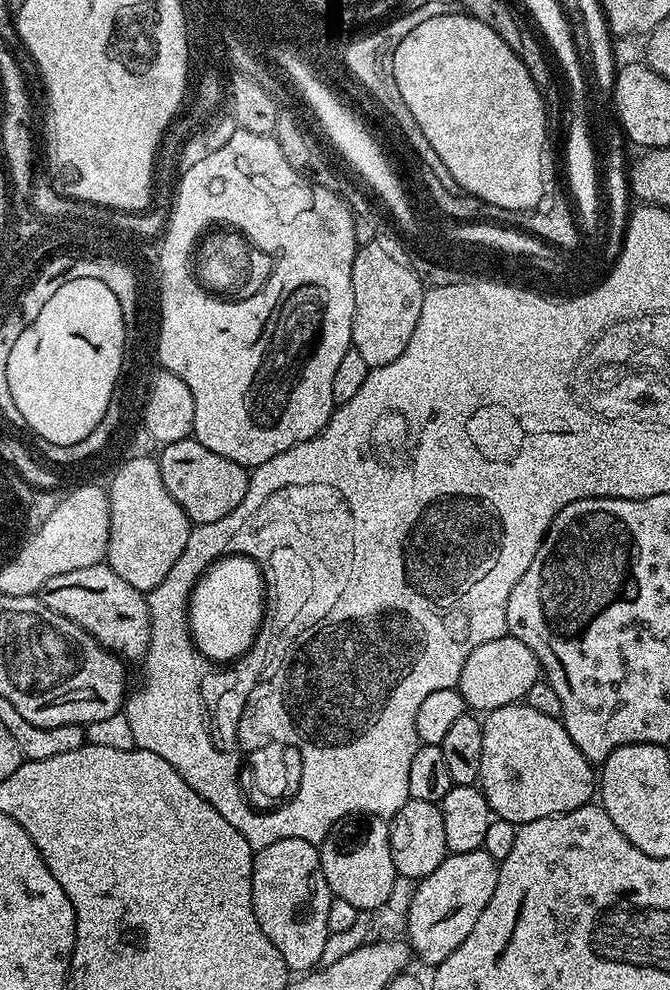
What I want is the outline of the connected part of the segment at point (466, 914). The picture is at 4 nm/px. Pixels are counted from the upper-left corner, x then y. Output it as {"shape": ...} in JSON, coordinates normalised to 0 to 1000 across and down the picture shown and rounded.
{"shape":[[[722,857],[664,865],[648,883],[622,892],[616,911],[606,924],[606,949],[619,969],[649,976],[672,968],[672,964],[678,964],[678,960],[696,952],[696,943],[707,939],[707,931],[713,931],[719,919],[725,919],[725,911],[731,911],[731,903],[737,903],[742,891],[743,870]]]}

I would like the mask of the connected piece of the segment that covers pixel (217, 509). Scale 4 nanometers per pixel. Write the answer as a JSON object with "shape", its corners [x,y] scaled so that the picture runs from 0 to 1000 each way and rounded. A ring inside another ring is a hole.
{"shape":[[[290,442],[254,446],[237,454],[239,478],[242,491],[254,495],[254,503],[272,511],[288,530],[307,527],[325,527],[325,523],[337,523],[343,515],[367,503],[372,474],[355,467],[343,467],[343,463],[331,463],[331,459],[319,459],[319,455],[307,455],[301,446]]]}

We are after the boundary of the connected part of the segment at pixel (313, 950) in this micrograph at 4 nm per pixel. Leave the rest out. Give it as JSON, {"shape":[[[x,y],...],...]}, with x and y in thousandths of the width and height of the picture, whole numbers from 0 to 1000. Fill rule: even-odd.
{"shape":[[[421,846],[403,851],[403,855],[387,858],[376,866],[376,914],[385,927],[385,935],[391,935],[391,943],[409,952],[409,960],[421,964],[421,972],[427,972],[431,983],[452,984],[467,981],[481,968],[481,959],[487,955],[493,942],[487,935],[487,927],[493,927],[493,911],[499,908],[493,895],[487,891],[487,883],[481,883],[476,856],[451,846]]]}

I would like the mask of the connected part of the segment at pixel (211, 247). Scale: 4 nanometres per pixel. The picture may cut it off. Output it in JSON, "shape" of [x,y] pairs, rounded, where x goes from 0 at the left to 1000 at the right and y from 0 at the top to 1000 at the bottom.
{"shape":[[[328,232],[316,234],[304,243],[297,243],[290,255],[290,275],[300,288],[312,296],[334,301],[342,297],[375,297],[391,293],[396,285],[406,280],[409,263],[376,245],[363,234]]]}

